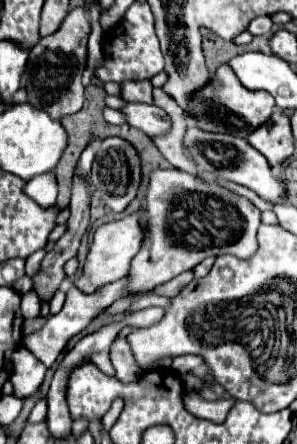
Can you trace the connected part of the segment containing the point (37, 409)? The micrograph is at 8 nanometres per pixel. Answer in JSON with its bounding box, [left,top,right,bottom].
[28,401,46,425]

